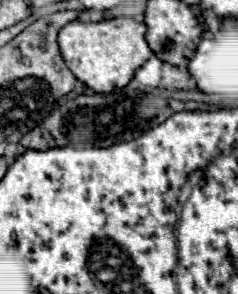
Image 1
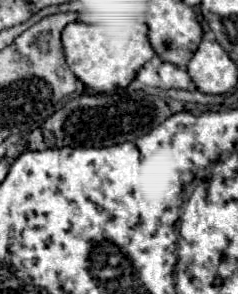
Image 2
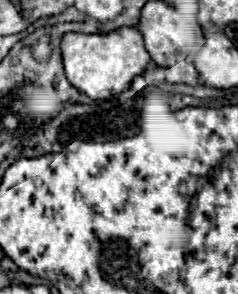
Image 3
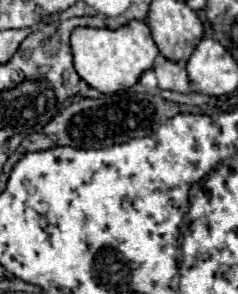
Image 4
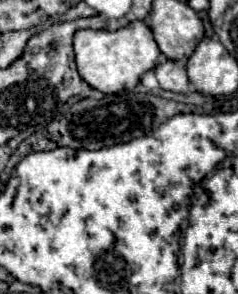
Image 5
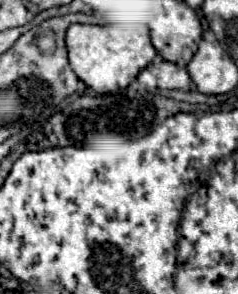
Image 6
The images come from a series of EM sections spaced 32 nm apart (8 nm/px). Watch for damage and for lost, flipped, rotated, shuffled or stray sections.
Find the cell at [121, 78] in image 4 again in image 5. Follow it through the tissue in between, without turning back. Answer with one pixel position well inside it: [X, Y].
[113, 61]

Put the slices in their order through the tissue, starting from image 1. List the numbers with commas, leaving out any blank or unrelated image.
1, 2, 6, 3, 4, 5

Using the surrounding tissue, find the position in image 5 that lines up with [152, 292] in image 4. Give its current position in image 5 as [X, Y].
[152, 292]

